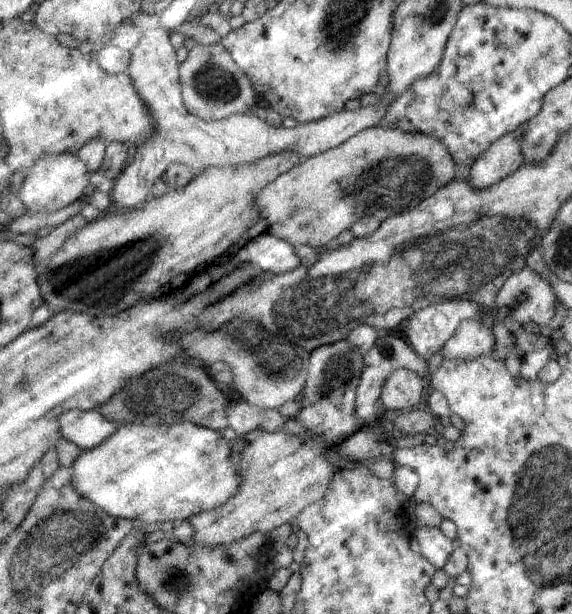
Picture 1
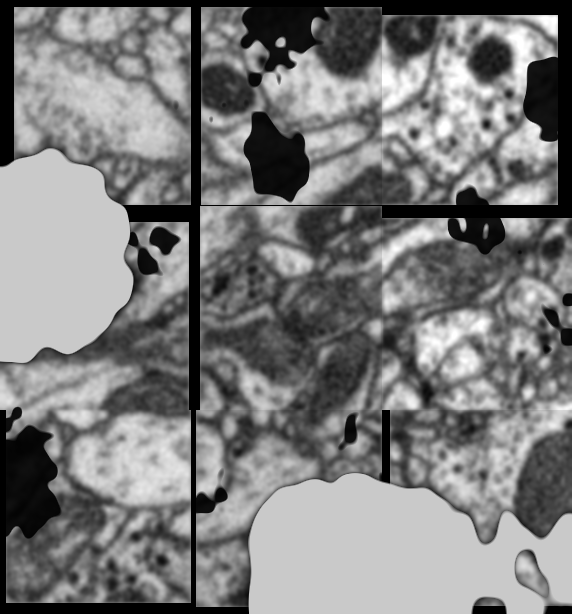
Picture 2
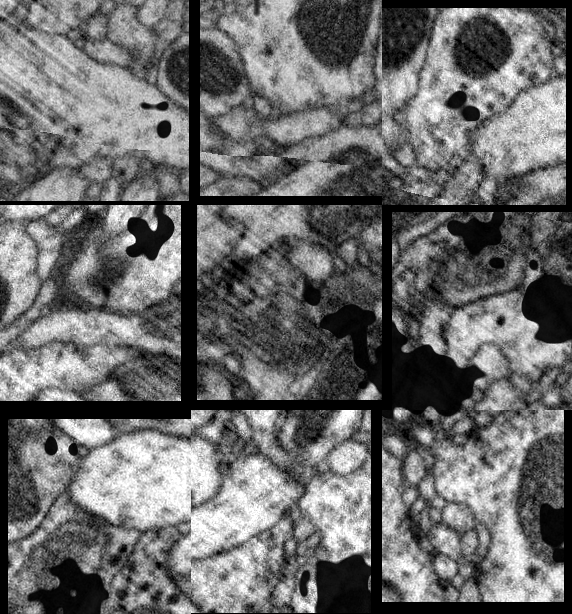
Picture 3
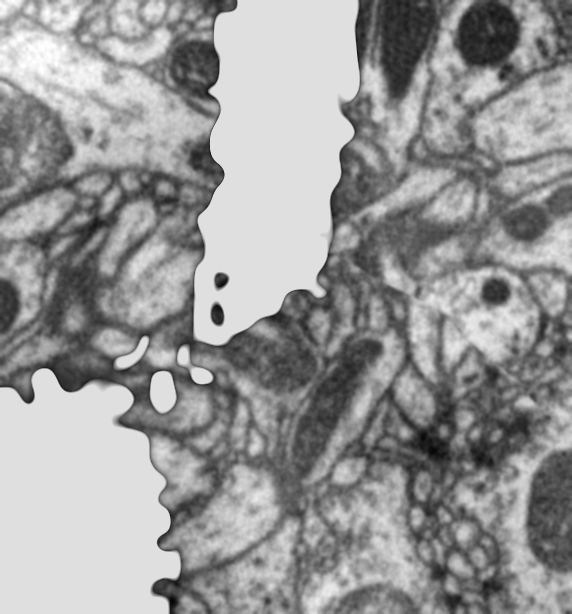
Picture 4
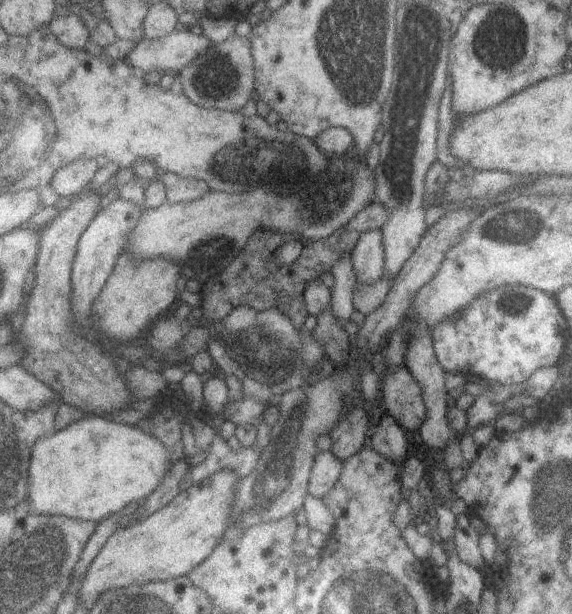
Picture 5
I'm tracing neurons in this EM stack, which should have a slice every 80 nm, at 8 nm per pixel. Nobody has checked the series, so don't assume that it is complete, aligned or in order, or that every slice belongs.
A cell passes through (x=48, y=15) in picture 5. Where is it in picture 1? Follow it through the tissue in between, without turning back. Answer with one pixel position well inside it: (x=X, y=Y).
(x=10, y=0)

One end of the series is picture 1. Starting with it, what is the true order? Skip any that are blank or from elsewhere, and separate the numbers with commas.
1, 2, 3, 4, 5

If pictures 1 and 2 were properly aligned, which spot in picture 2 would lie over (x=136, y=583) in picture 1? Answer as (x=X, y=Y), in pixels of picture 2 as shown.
(x=142, y=572)

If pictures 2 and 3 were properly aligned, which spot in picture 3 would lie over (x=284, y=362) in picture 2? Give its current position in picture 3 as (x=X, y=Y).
(x=296, y=354)

